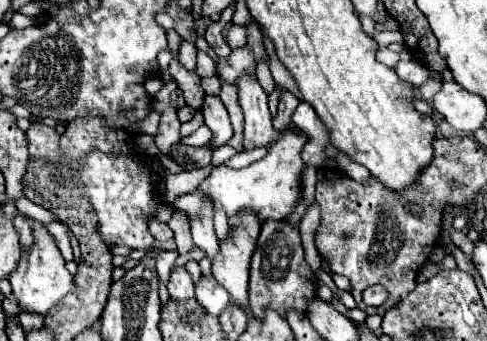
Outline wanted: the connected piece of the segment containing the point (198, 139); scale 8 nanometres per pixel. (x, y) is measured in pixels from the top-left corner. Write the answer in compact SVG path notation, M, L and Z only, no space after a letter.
M203 124L203 126L201 126L199 130L195 130L191 136L181 138L181 140L179 140L179 144L187 144L187 146L205 146L205 144L209 144L209 142L211 142L211 138L213 138L211 130Z

